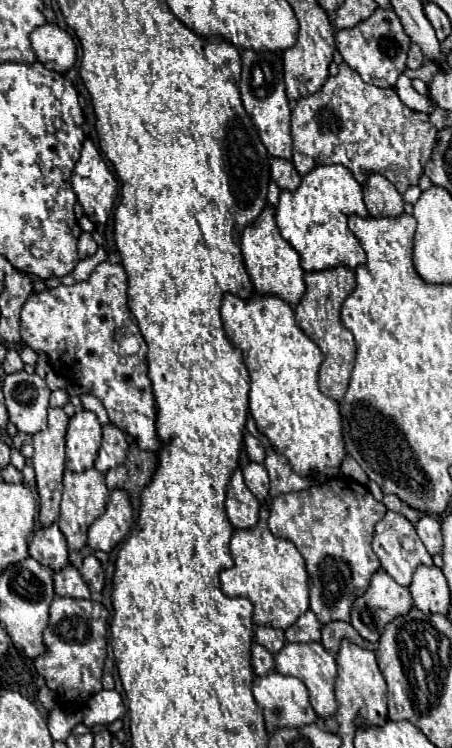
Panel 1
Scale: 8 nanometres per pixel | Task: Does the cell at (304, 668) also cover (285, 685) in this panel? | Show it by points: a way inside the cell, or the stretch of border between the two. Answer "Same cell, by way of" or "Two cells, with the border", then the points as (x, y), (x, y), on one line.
Two cells, with the border (275, 671), (280, 672), (280, 674), (294, 676), (294, 678), (298, 678), (298, 680), (304, 683), (309, 694), (310, 704), (320, 722)

